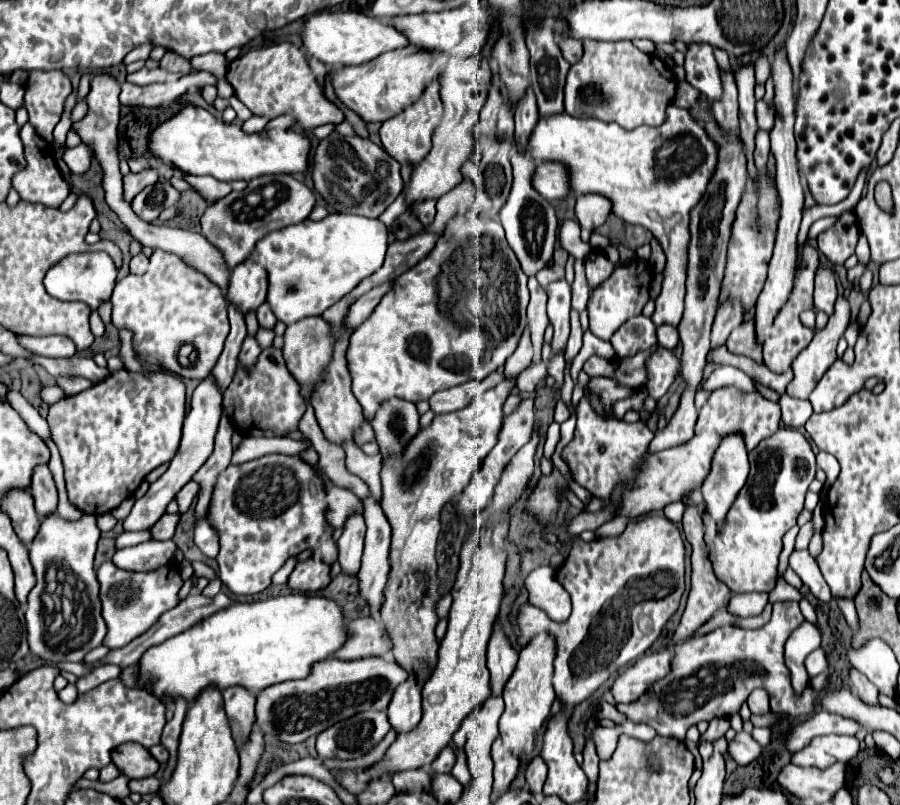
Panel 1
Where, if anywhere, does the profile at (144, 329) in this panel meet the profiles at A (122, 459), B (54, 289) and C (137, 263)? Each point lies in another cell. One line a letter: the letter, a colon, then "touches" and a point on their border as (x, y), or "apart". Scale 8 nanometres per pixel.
A: touches (170, 372)
B: touches (112, 291)
C: touches (145, 271)

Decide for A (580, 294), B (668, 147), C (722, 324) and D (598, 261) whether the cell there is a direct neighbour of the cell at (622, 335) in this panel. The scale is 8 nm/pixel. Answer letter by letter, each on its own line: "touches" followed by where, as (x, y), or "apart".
A: apart
B: touches (653, 322)
C: apart
D: apart

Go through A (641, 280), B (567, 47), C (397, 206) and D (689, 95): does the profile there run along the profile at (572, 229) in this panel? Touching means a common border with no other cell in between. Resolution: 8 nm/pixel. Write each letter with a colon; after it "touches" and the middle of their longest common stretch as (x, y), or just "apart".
A: apart
B: apart
C: apart
D: apart

